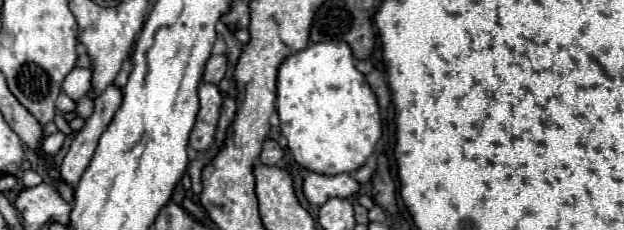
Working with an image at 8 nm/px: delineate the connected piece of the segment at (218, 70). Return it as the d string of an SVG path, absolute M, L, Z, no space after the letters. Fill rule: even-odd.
M210 56L204 68L204 82L218 84L226 74L226 56Z

